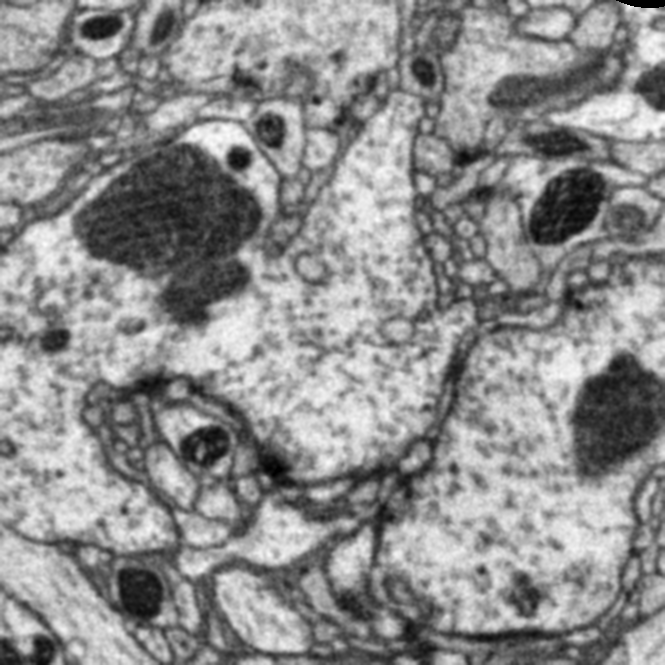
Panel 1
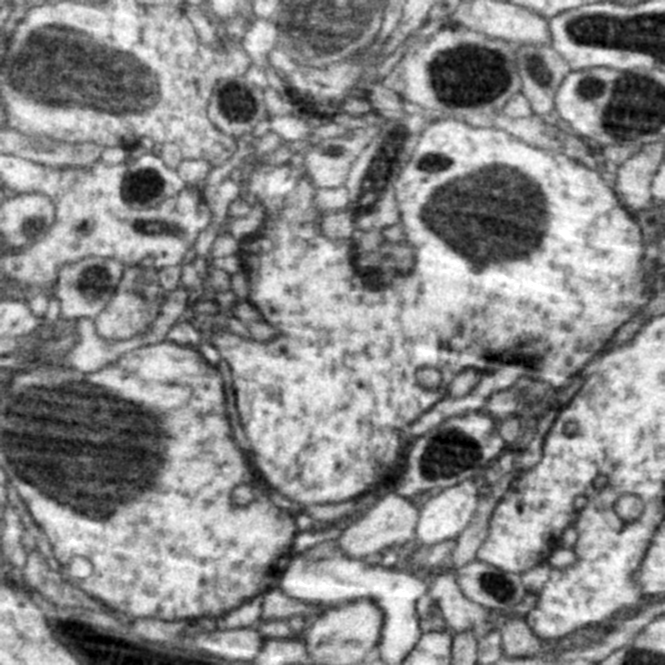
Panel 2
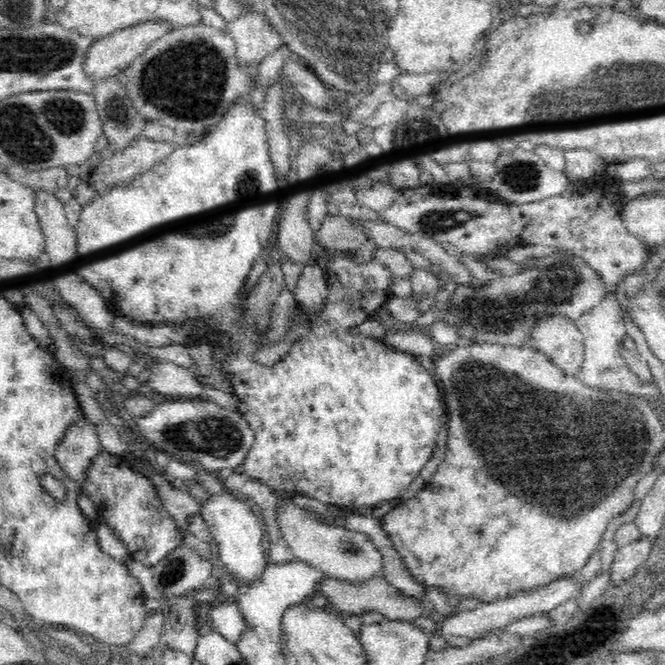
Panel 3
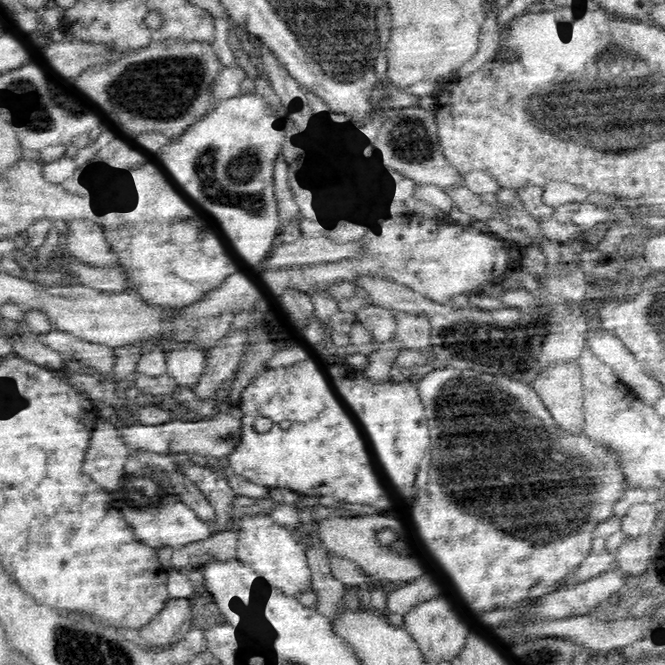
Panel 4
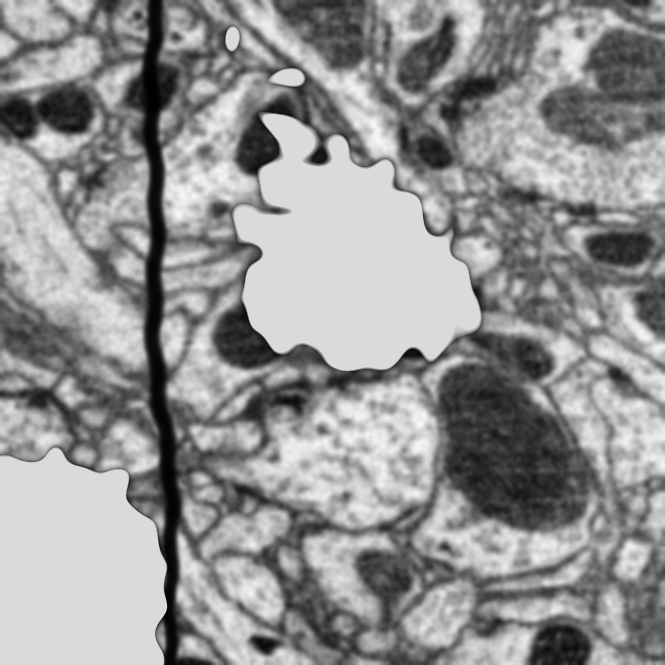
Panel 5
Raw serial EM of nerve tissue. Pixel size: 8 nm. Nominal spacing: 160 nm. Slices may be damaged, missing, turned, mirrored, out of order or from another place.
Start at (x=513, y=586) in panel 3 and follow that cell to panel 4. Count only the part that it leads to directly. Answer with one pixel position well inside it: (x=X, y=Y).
(x=504, y=520)

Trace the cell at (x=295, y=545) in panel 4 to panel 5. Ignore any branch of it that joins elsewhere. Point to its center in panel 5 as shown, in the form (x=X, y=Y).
(x=258, y=589)

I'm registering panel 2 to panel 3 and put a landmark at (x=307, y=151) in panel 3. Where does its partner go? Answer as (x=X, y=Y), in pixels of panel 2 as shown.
(x=354, y=132)

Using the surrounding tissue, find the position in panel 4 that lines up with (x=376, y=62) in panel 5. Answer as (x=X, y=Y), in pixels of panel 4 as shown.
(x=374, y=70)

